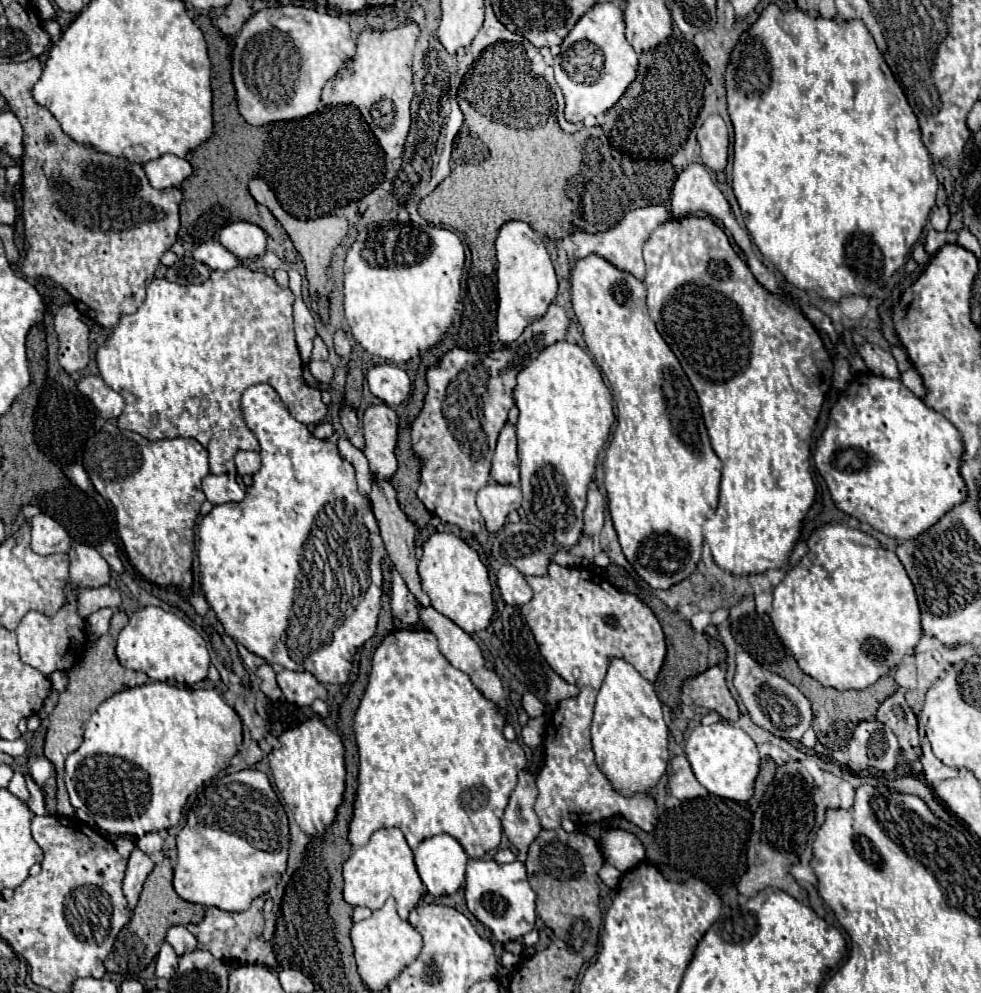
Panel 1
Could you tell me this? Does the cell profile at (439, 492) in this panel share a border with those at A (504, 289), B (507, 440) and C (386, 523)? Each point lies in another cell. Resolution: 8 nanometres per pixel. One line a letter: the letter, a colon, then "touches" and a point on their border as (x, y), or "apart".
A: touches (528, 325)
B: touches (494, 451)
C: apart

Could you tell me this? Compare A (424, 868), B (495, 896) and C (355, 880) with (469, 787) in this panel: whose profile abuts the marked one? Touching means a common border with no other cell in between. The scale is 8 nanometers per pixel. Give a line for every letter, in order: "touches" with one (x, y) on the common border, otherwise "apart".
A: touches (450, 836)
B: touches (480, 858)
C: touches (387, 827)

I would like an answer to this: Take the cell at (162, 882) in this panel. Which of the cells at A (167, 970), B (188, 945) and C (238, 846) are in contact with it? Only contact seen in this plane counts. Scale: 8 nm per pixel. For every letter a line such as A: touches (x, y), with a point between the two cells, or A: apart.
A: touches (158, 951)
B: touches (173, 926)
C: touches (178, 894)

